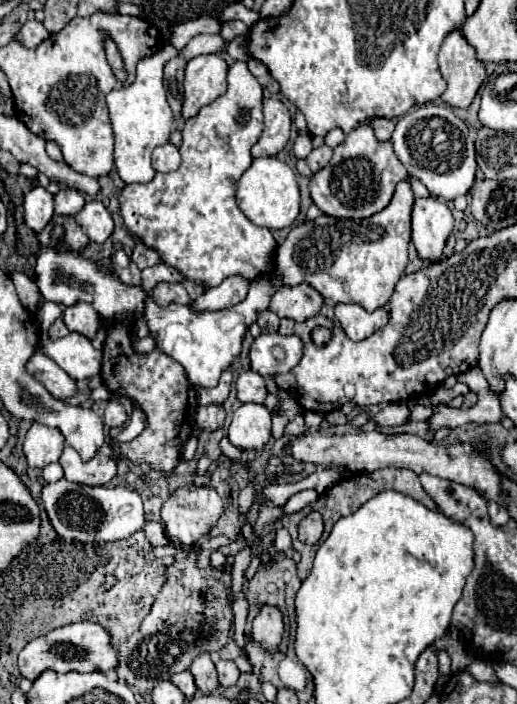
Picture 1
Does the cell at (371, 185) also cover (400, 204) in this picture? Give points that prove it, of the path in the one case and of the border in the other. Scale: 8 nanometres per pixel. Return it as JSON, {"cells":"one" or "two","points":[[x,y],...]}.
{"cells":"two","points":[[323,213],[335,216],[336,218],[369,218],[388,206],[398,182],[409,179]]}

